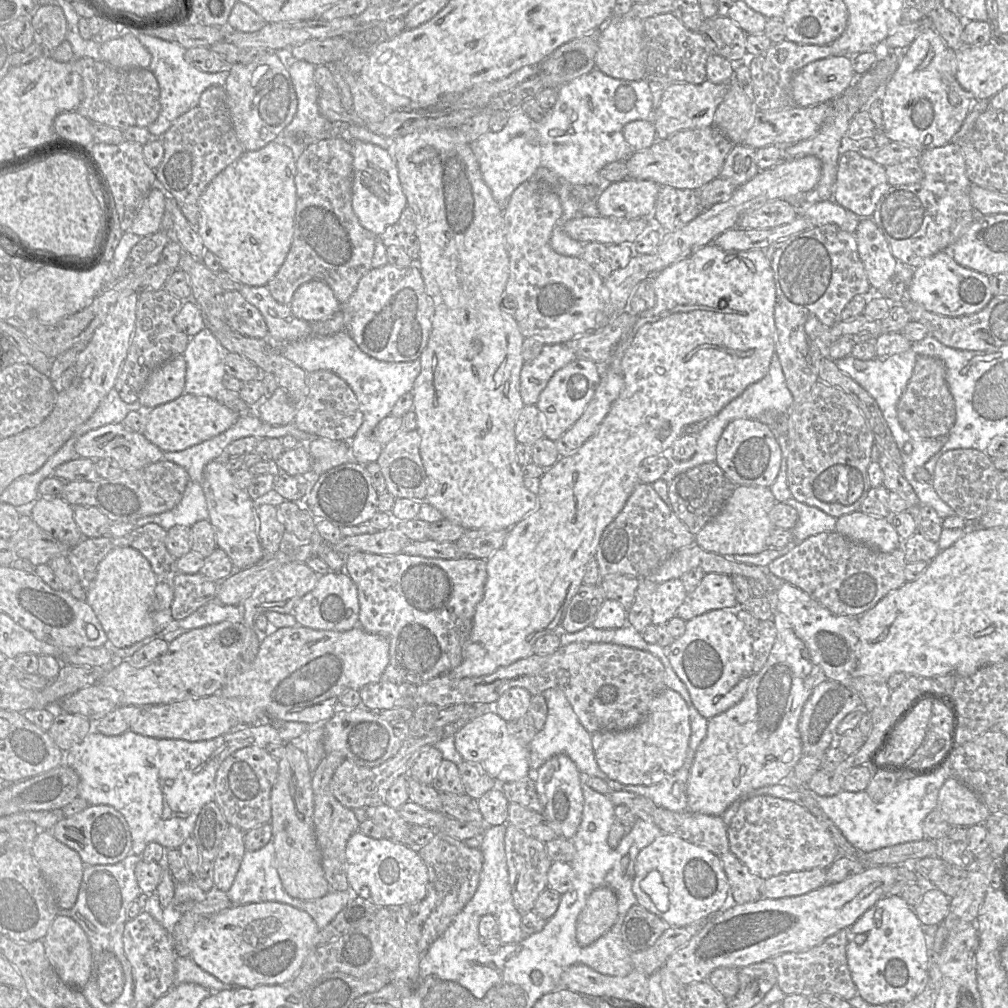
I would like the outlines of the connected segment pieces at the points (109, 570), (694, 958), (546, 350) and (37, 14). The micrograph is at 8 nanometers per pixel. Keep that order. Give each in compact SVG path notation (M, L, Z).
M131 547L111 550L99 563L86 603L99 620L108 641L115 648L125 648L158 637L153 624L156 577L148 560Z
M873 865L865 868L861 873L856 874L848 879L837 883L826 883L818 889L812 890L806 894L779 899L760 898L756 901L744 904L728 904L721 912L710 917L707 925L700 930L691 940L683 947L676 950L665 962L664 967L677 976L684 984L689 985L692 982L707 981L712 971L717 968L743 968L752 964L767 961L776 955L788 952L803 952L820 945L825 939L836 934L842 929L848 929L852 926L868 909L874 906L882 897L887 894L888 889L898 880L897 865Z
M565 344L544 345L541 353L531 361L524 362L520 372L520 395L525 405L536 405L541 392L554 373L576 359L576 355Z
M52 3L36 7L31 18L33 42L51 53L66 37L67 21L61 7Z

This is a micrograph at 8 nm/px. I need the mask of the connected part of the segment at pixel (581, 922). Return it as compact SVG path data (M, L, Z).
M606 886L592 891L576 922L576 939L586 947L604 935L618 918L617 896Z

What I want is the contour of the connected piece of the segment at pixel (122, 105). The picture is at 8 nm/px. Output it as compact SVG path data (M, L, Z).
M90 57L75 58L72 63L82 78L82 100L76 111L91 123L124 131L131 126L148 128L157 120L161 111L160 87L149 69L119 70Z

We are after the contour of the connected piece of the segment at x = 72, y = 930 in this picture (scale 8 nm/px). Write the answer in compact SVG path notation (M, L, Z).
M58 914L43 938L45 955L69 987L82 990L92 968L92 950L84 930L72 918Z

